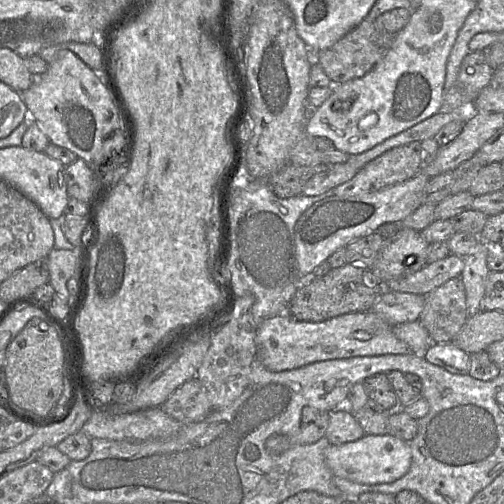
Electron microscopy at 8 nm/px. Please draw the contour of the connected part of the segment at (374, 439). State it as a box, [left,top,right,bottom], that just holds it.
[325,434,411,485]

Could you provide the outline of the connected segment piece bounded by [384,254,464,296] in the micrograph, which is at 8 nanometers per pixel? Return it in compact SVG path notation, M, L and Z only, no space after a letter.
M450 254L439 261L427 263L405 278L386 283L384 289L425 296L448 280L460 277L463 268L464 258Z

